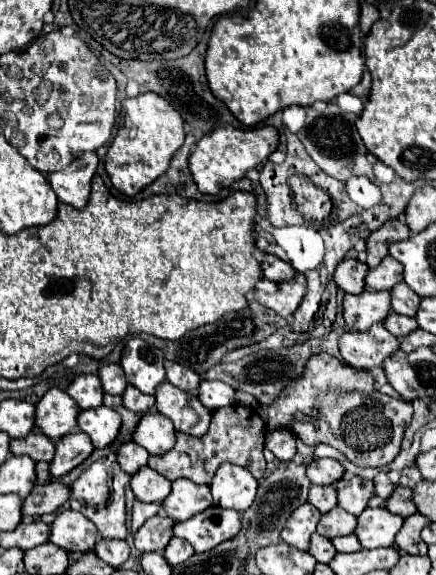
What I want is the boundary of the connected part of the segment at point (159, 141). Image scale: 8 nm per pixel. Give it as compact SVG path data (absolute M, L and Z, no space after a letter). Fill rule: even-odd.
M155 92L139 94L137 98L125 98L121 102L121 108L123 126L109 146L105 170L119 192L135 196L167 172L171 158L185 142L185 122L181 114L171 106L171 102L167 102L163 96Z

